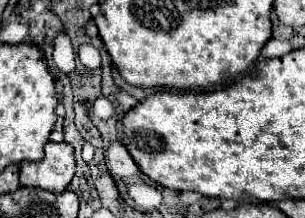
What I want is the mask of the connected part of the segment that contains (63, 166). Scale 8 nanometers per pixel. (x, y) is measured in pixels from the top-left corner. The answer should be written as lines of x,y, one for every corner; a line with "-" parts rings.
47,142
45,156
39,162
21,162
21,186
45,188
49,192
63,192
75,174
73,146
67,142

